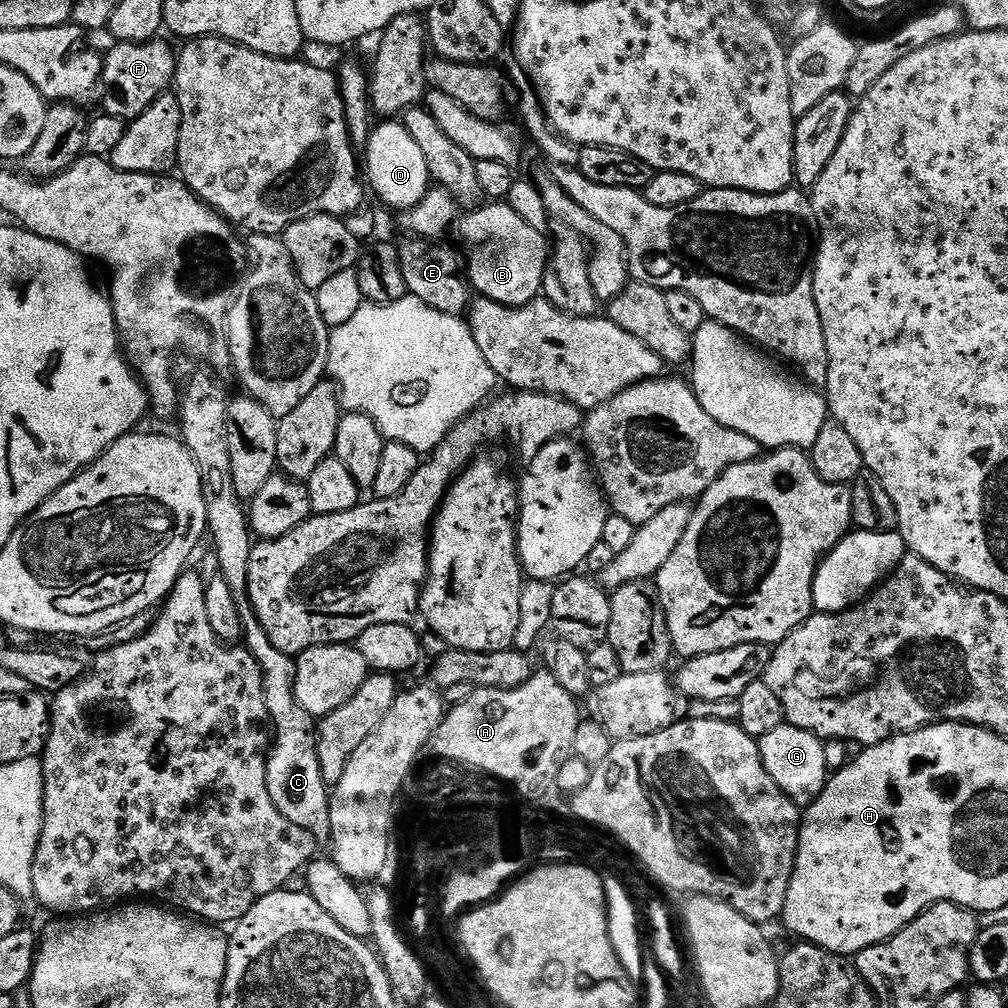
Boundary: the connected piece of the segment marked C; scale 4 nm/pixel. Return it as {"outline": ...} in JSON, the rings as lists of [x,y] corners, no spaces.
{"outline":[[[255,618],[244,624],[246,647],[264,675],[264,697],[268,719],[274,729],[274,743],[268,753],[268,789],[274,804],[292,824],[312,833],[318,842],[332,838],[330,826],[330,786],[324,780],[318,745],[318,724],[311,714],[296,701],[296,666],[293,657],[278,651]]]}

